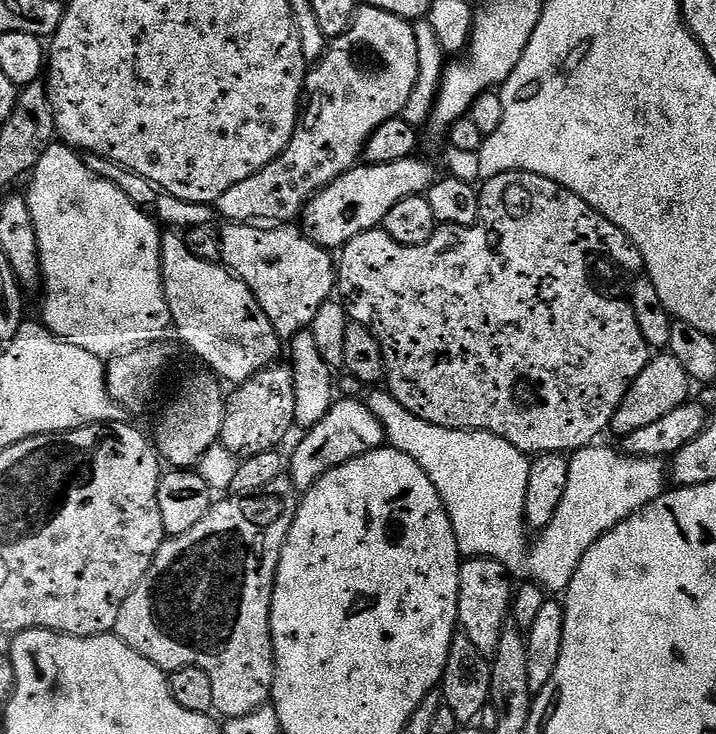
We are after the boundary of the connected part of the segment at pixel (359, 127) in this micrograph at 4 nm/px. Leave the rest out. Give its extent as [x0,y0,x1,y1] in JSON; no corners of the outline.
[218,7,418,222]

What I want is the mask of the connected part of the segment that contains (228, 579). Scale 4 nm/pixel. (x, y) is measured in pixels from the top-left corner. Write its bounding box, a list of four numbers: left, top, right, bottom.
[114,475,298,718]

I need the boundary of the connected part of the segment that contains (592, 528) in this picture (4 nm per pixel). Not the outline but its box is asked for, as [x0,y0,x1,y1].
[366,390,666,594]

